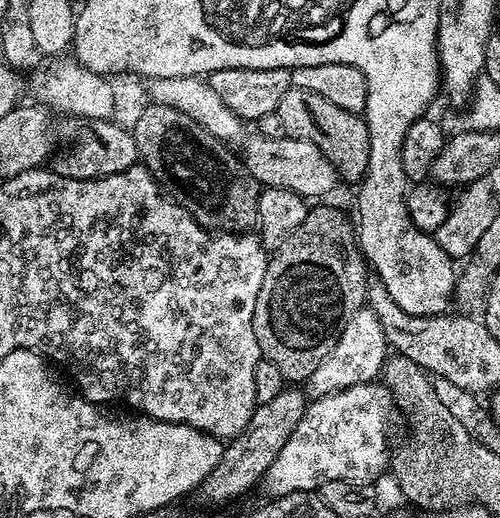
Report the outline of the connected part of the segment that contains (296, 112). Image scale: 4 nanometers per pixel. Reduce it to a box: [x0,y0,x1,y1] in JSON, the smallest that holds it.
[276,88,369,183]

